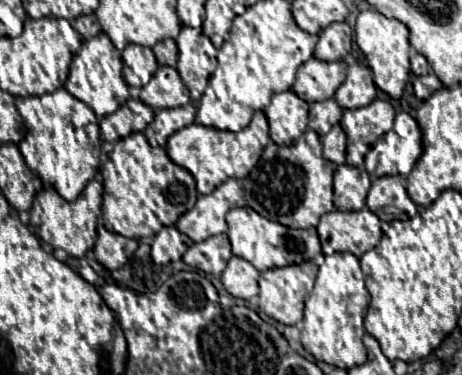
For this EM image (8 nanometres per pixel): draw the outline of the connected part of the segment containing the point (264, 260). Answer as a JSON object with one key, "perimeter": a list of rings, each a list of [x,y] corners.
{"perimeter":[[[231,208],[227,212],[227,224],[229,224],[229,240],[233,246],[233,254],[239,258],[249,260],[259,272],[279,268],[279,266],[291,266],[295,262],[305,262],[301,258],[303,250],[293,246],[293,238],[289,236],[289,228],[281,226],[279,222],[271,222],[263,216],[259,216],[253,208]]]}

